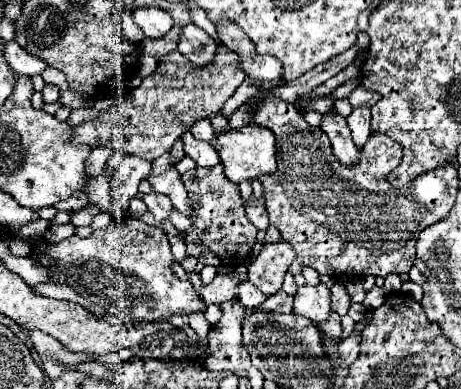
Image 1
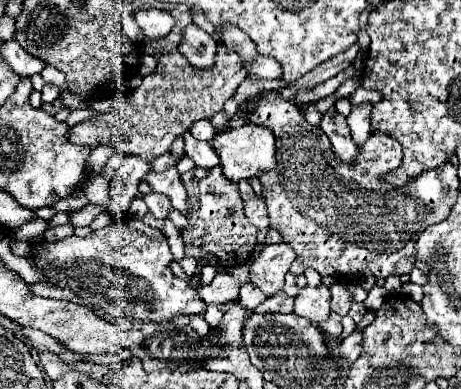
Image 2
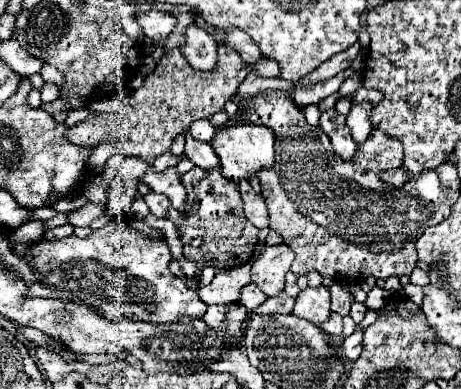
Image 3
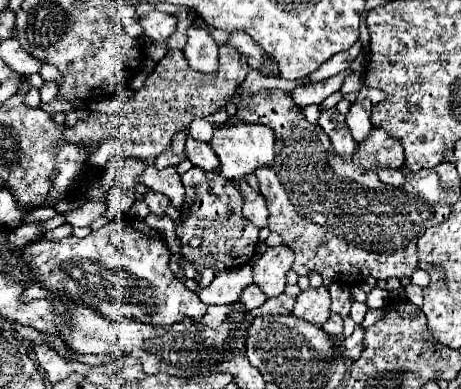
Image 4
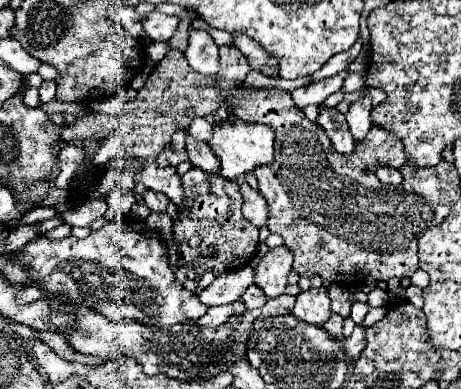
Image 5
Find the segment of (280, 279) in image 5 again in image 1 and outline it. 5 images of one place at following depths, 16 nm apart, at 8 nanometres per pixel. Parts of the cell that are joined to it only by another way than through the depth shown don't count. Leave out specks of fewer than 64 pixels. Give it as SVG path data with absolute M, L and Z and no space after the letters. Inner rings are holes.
M288 242L264 244L256 260L248 268L248 278L266 296L276 294L284 284L284 274L294 260L294 250Z

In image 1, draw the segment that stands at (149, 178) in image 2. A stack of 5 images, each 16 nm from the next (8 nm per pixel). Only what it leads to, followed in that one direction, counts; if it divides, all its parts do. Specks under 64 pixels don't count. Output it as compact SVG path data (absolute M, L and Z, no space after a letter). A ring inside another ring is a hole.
M174 166L168 168L164 174L152 174L150 172L146 176L146 180L150 182L154 192L166 194L172 200L172 204L174 204L174 208L178 212L182 212L184 216L192 214L192 206L188 202L188 192L186 192L186 188L182 184L182 178L180 178L180 174L178 174L178 170Z

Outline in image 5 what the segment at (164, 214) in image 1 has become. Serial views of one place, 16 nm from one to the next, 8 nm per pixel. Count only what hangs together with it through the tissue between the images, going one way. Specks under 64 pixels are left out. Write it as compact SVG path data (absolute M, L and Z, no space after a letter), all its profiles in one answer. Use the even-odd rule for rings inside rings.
M146 190L142 194L146 206L152 210L152 212L164 212L166 206L168 206L168 196L164 196L162 192L152 192L152 190Z

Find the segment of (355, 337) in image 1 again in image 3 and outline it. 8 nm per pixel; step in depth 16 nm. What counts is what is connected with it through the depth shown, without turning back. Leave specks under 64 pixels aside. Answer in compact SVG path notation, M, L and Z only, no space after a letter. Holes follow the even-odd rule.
M356 326L352 336L344 338L344 342L340 346L340 354L344 360L350 360L350 362L358 360L360 352L362 352L362 336L364 336L364 330L360 326Z

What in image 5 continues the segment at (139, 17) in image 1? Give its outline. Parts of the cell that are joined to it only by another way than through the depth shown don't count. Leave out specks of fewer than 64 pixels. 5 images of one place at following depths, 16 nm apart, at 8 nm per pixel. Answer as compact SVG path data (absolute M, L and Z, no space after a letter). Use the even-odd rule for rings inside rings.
M158 10L150 12L150 16L144 20L144 30L150 40L154 42L168 42L174 32L178 30L178 16L166 16Z

